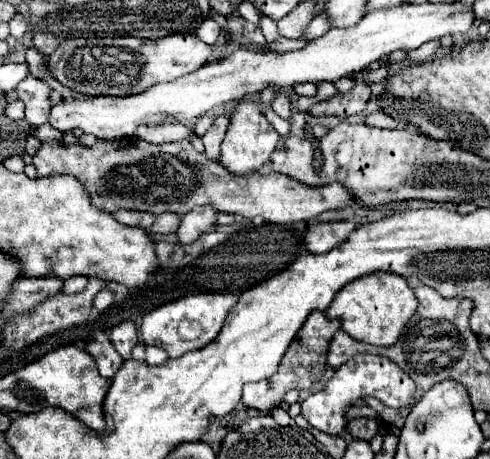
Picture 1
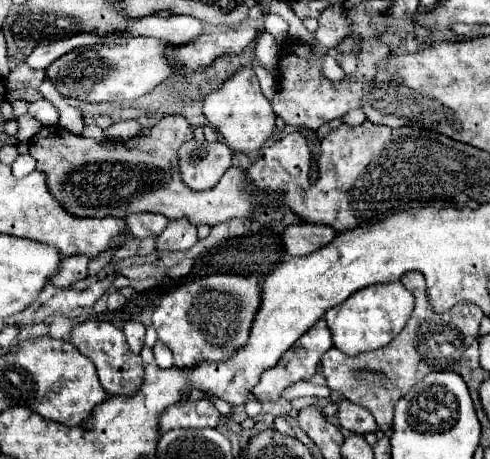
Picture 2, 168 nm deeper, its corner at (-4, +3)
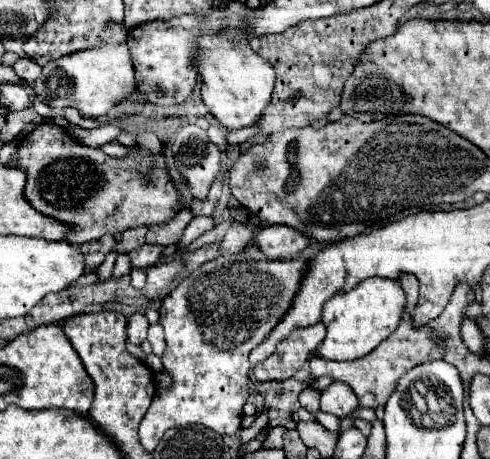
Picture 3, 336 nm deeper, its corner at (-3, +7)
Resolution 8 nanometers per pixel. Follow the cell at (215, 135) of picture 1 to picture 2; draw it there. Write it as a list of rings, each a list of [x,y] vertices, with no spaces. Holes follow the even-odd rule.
[[[184,142],[178,150],[178,170],[184,184],[192,190],[208,190],[212,188],[222,174],[230,168],[232,150],[222,144],[214,142],[206,146],[206,154],[188,154],[194,144]]]

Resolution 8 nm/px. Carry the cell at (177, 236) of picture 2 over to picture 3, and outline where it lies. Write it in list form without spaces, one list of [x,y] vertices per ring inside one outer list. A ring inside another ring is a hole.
[[[143,244],[143,246],[139,246],[139,248],[135,248],[135,250],[129,252],[131,266],[135,266],[135,268],[151,266],[151,264],[155,264],[155,262],[161,258],[161,252],[163,252],[163,246]]]

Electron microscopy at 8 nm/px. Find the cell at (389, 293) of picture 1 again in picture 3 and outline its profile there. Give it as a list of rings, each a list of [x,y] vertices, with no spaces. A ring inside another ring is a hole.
[[[367,278],[351,292],[335,294],[323,306],[323,324],[327,326],[327,336],[315,350],[315,354],[327,360],[357,360],[369,354],[399,326],[405,300],[407,296],[403,296],[399,280],[379,278]]]

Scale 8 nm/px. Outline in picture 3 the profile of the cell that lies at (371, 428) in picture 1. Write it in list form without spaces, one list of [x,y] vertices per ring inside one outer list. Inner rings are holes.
[[[333,382],[329,388],[321,392],[321,412],[335,414],[337,418],[351,416],[359,406],[359,400],[351,388],[343,382]]]

